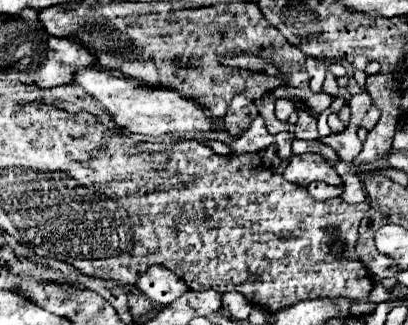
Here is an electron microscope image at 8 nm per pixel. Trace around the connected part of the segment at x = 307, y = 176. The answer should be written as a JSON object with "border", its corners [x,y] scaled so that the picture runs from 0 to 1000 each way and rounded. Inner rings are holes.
{"border":[[[745,471],[735,480],[716,480],[691,542],[721,566],[755,566],[770,554],[838,572],[838,548],[819,523],[819,511],[782,471]]]}

